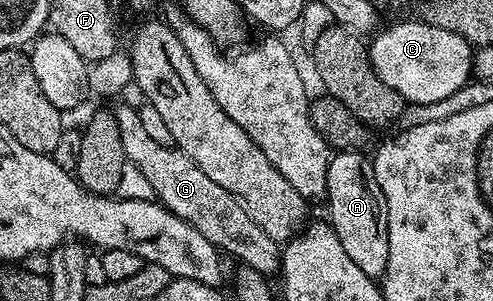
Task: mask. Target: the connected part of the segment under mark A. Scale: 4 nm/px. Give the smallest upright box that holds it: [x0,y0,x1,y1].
[324,150,388,278]

